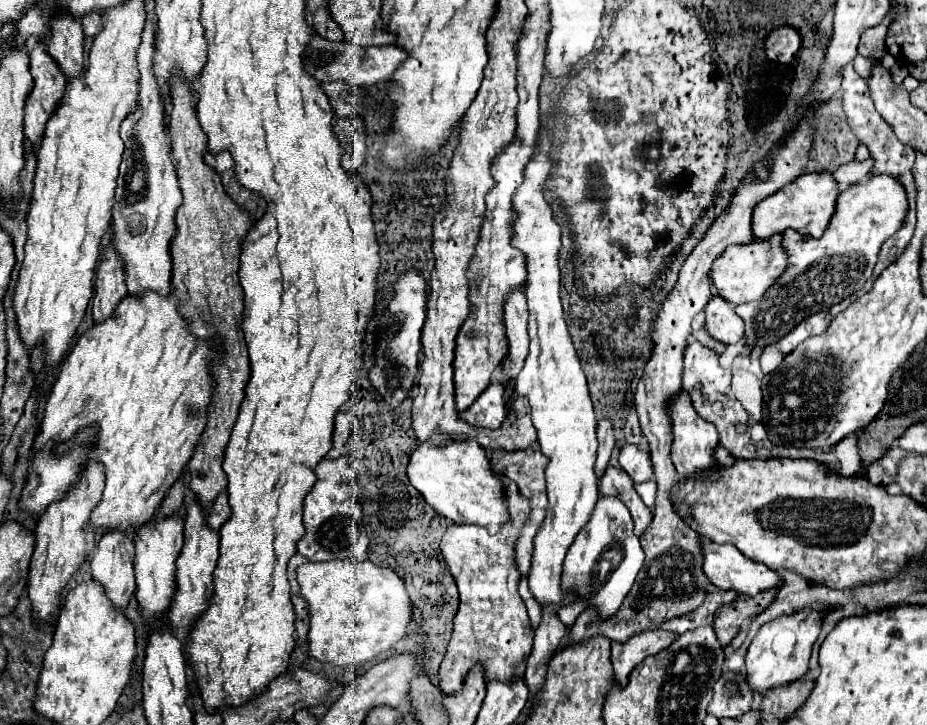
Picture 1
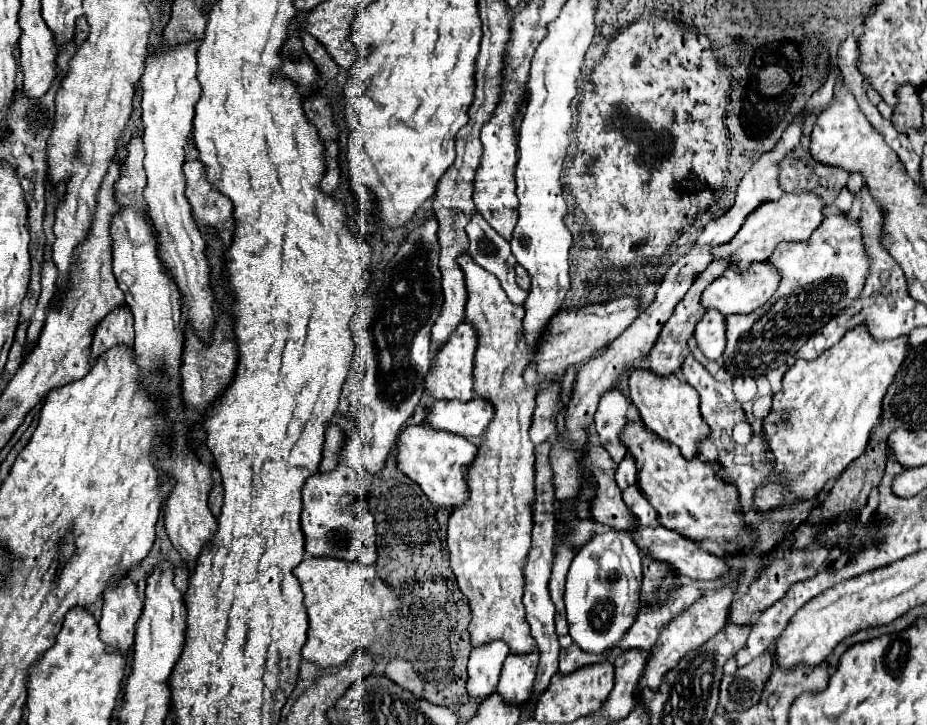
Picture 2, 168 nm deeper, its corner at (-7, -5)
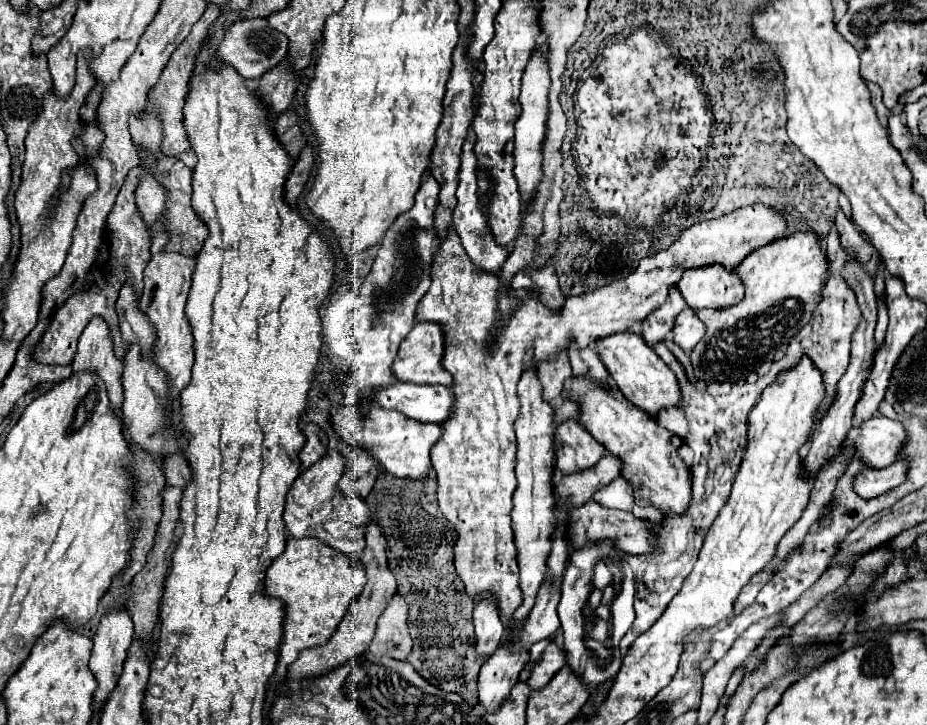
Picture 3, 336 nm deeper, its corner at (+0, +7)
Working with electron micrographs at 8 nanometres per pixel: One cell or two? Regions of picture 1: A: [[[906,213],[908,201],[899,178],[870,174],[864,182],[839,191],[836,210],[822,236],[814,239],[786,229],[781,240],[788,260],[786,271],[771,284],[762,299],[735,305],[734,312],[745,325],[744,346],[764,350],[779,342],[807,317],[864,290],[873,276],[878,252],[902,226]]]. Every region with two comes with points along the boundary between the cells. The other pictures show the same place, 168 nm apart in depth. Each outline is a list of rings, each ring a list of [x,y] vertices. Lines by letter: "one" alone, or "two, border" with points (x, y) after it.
A: one

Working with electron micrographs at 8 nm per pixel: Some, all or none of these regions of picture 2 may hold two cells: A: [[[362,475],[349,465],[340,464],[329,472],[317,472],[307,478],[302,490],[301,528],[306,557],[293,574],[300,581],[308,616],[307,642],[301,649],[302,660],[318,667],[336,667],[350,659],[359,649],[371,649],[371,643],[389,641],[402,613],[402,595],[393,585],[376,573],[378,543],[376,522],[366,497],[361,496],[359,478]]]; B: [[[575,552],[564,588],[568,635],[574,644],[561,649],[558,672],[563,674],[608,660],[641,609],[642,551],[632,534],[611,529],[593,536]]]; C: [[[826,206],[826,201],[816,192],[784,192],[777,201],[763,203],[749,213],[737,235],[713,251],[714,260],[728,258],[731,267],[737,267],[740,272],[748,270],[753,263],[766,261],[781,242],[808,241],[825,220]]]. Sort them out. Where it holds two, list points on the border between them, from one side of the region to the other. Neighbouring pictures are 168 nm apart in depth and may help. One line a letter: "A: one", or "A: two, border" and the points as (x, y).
A: two, border (307, 556), (355, 560), (373, 566)
B: two, border (574, 644), (578, 644), (585, 650), (598, 653), (604, 648), (610, 647), (612, 649)
C: one

